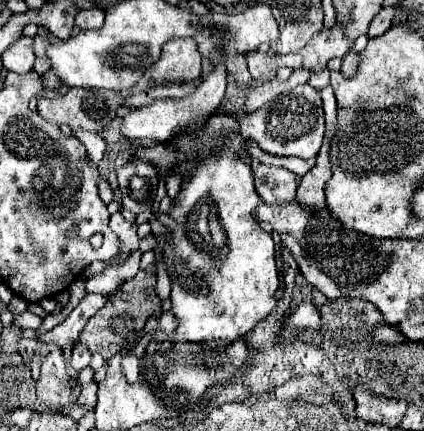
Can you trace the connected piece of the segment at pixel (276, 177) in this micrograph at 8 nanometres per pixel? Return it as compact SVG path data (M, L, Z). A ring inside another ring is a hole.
M259 165L255 171L255 189L265 203L285 205L295 199L297 177L285 167Z

